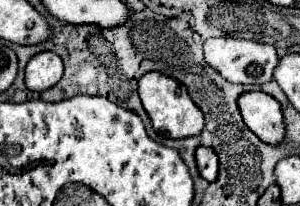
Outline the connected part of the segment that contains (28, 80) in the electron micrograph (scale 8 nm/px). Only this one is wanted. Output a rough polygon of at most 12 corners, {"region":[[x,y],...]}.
{"region":[[53,51],[31,57],[25,69],[29,91],[45,91],[63,77]]}

